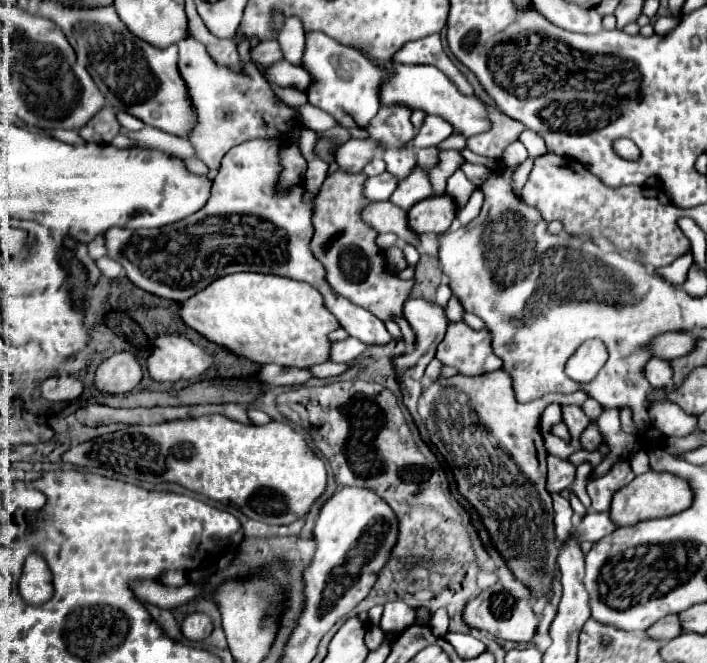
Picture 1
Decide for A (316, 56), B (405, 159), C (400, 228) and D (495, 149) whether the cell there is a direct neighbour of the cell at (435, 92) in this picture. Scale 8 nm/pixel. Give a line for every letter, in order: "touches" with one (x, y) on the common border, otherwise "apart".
A: touches (385, 81)
B: apart
C: apart
D: touches (489, 129)

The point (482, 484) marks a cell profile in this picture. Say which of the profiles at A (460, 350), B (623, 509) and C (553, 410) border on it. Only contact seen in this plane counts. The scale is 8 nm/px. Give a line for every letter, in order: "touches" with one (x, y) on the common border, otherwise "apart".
A: touches (480, 374)
B: apart
C: touches (543, 411)

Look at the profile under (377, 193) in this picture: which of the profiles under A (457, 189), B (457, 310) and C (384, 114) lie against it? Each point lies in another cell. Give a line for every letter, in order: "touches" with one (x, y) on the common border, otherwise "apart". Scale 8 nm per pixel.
A: apart
B: apart
C: apart

